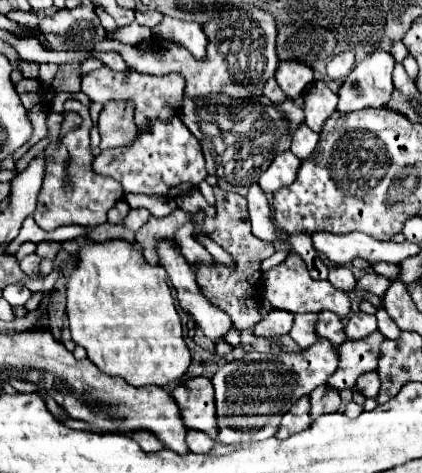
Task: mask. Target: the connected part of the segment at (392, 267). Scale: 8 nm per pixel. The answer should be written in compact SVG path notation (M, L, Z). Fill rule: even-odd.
M381 262L373 264L372 267L374 268L377 274L383 275L393 280L397 279L401 272L401 268L397 264Z

